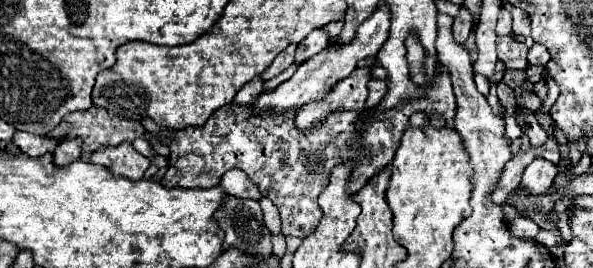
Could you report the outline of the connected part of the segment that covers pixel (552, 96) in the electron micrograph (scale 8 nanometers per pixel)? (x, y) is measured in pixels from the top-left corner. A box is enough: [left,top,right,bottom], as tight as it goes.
[538,77,558,113]

